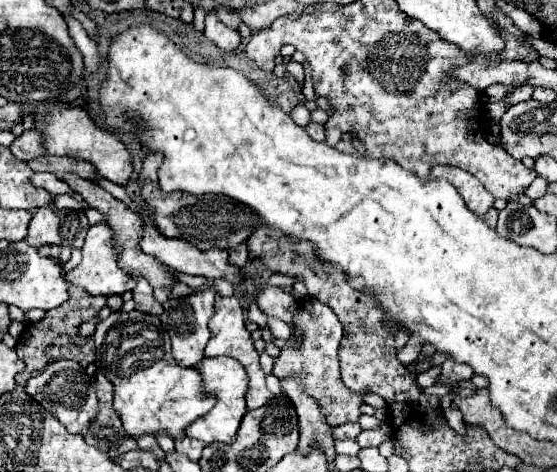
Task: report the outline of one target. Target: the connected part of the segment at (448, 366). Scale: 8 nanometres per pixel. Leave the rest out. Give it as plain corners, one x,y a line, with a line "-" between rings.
447,359
441,365
441,375
437,377
437,383
441,383
441,385
457,385
461,381
469,381
471,377
473,377
473,371
471,371
469,365

